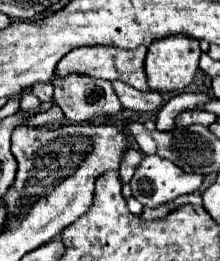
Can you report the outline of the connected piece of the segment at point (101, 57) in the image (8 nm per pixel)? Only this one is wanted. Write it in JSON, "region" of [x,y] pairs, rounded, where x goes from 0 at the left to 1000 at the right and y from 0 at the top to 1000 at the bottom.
{"region":[[[386,176],[327,192],[291,215],[291,230],[264,238],[255,253],[255,291],[291,299],[309,284],[400,284],[418,299],[473,299],[473,307],[555,307],[645,352],[673,352],[682,330],[664,314],[664,276],[655,276],[655,215],[664,184],[636,176],[618,192],[527,192],[509,176]]]}

